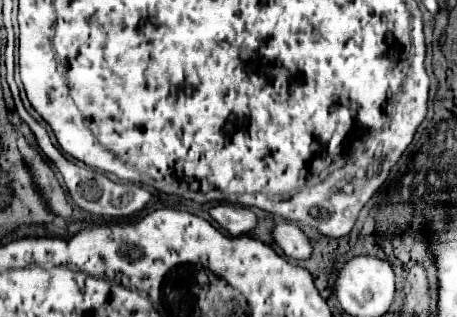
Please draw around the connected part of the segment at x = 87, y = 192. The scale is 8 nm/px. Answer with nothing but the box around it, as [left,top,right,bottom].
[16,104,152,218]

